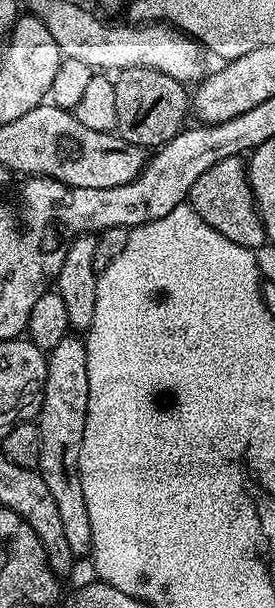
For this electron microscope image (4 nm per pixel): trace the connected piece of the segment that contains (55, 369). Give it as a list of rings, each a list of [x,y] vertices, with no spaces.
[[[68,336],[47,354],[47,375],[43,403],[37,415],[37,425],[41,436],[41,456],[37,467],[39,475],[45,480],[53,501],[57,503],[57,512],[61,516],[61,525],[65,527],[65,541],[77,556],[90,555],[93,528],[89,524],[89,508],[85,508],[85,496],[81,492],[79,479],[79,449],[85,440],[85,420],[89,408],[89,364],[87,363],[87,344],[82,337]]]

